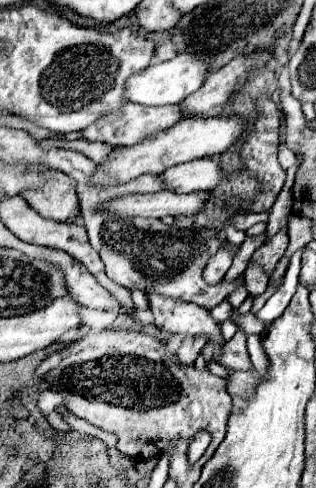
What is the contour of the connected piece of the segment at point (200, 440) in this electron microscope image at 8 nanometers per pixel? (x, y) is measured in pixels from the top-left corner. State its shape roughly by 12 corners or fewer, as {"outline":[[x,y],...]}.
{"outline":[[199,432],[189,444],[191,464],[203,456],[209,442],[209,432]]}

